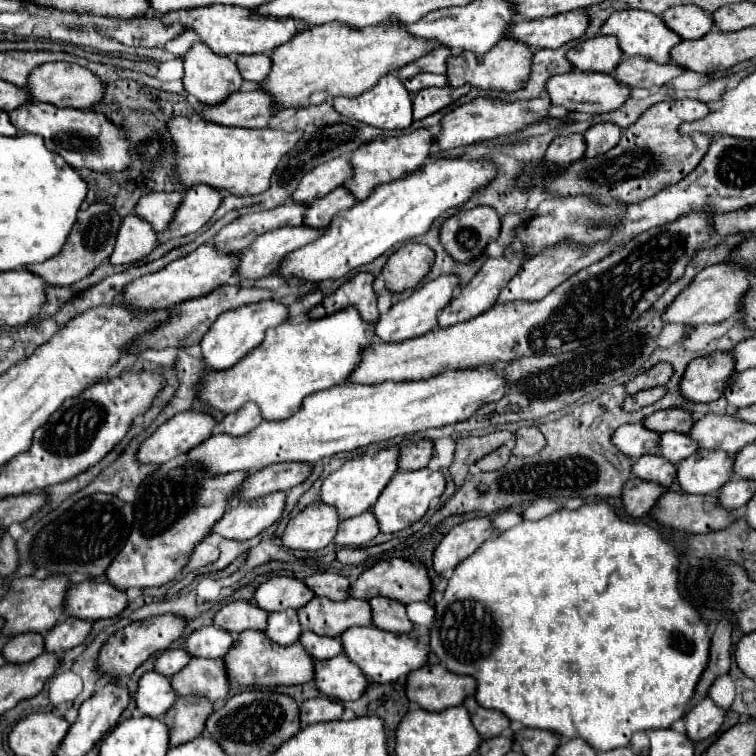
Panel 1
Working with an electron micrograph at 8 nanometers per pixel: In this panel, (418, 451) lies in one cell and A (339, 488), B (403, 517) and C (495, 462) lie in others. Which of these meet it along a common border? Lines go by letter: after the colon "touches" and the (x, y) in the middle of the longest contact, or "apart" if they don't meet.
A: touches (398, 458)
B: touches (412, 470)
C: apart

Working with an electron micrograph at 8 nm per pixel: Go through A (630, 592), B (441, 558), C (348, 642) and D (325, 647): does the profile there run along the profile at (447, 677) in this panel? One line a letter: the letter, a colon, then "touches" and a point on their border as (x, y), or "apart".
A: touches (461, 674)
B: apart
C: touches (417, 669)
D: apart

